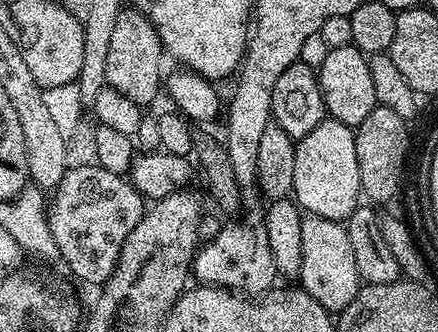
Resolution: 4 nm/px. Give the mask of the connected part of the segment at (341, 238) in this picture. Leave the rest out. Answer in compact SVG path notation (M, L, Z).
M313 214L302 217L302 268L298 279L299 289L318 300L318 304L322 304L325 310L339 312L346 308L346 304L350 304L350 300L354 300L354 296L358 296L361 285L362 279L358 272L358 264L354 264L354 248L350 248L347 225Z

